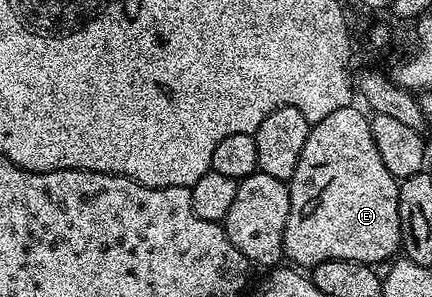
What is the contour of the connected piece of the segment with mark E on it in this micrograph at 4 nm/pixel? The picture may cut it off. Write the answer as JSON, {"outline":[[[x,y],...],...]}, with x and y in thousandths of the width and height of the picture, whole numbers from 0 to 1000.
{"outline":[[[813,350],[778,364],[778,377],[750,391],[750,404],[725,414],[713,471],[704,471],[704,512],[694,512],[685,579],[676,579],[667,616],[671,724],[657,768],[653,825],[660,865],[674,869],[683,899],[725,902],[759,875],[877,889],[910,872],[924,852],[931,825],[921,697],[924,603],[912,599],[907,579],[898,579],[889,539],[880,539],[880,512],[861,471],[856,397],[838,387],[824,360]]]}

